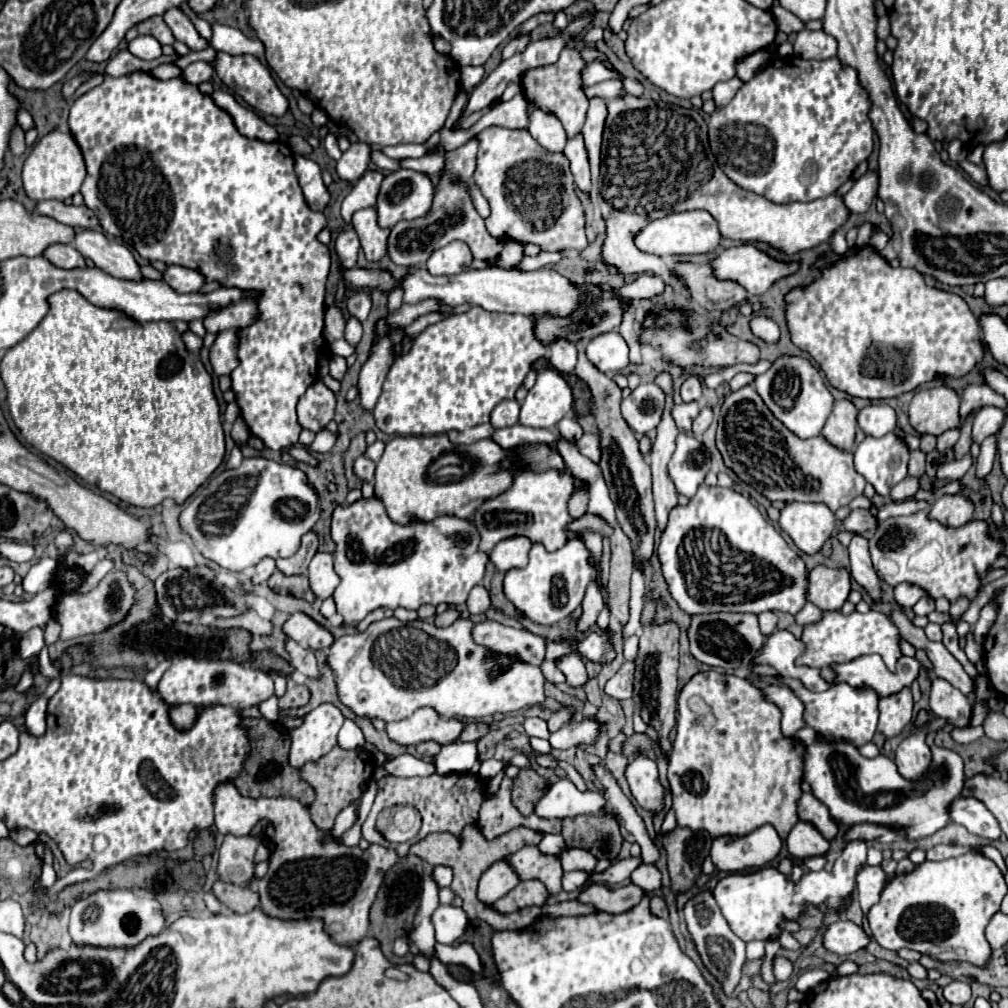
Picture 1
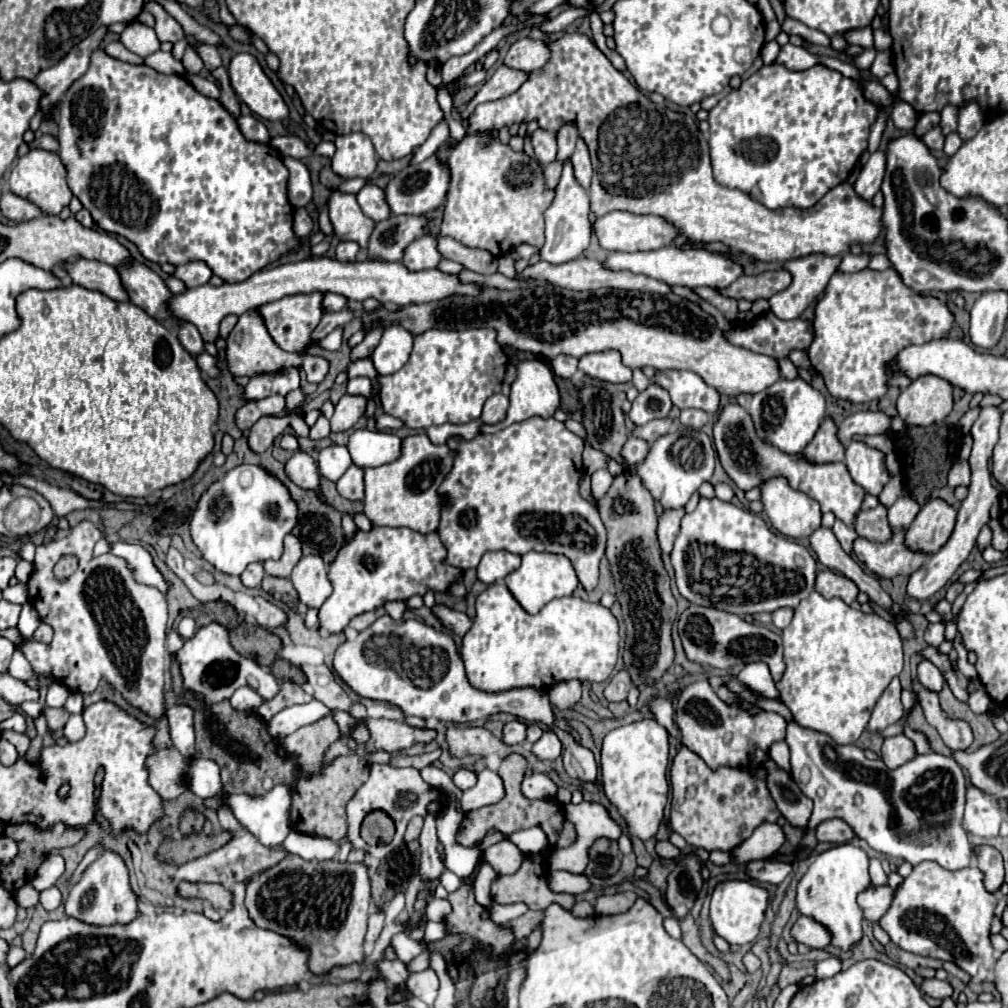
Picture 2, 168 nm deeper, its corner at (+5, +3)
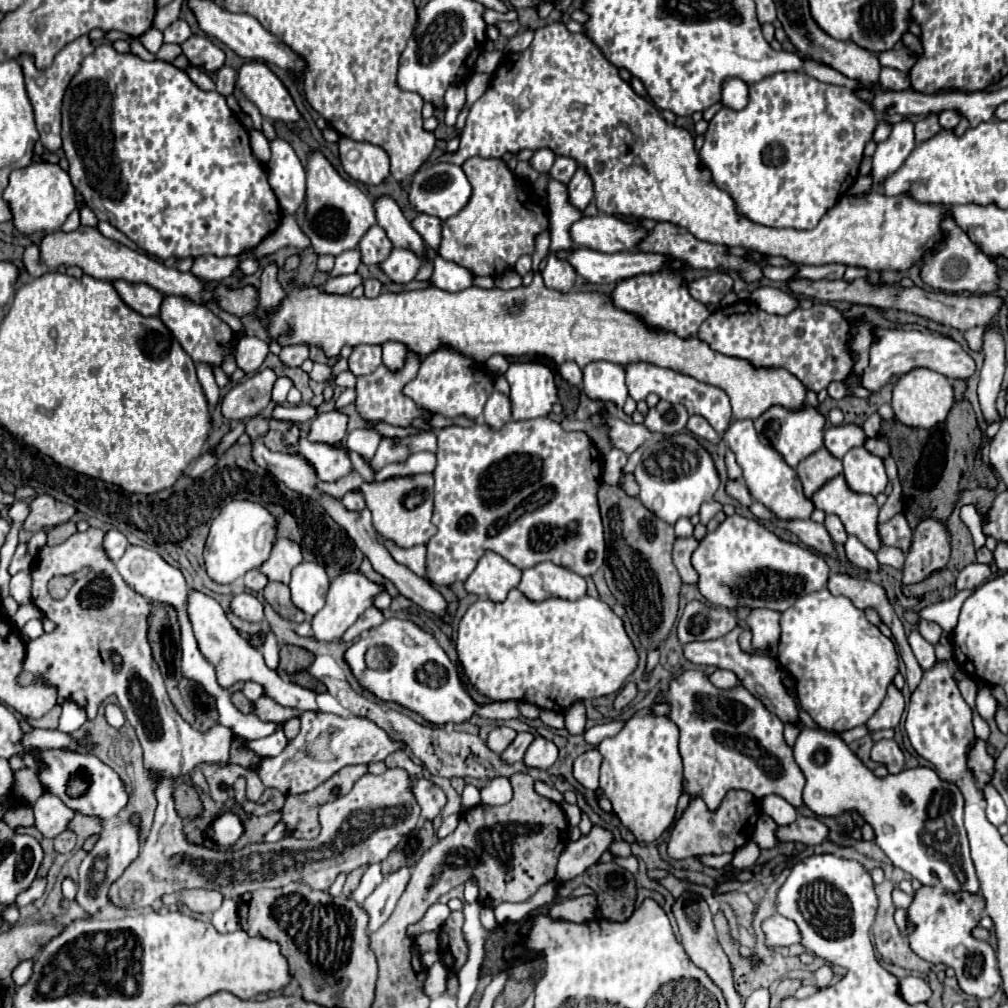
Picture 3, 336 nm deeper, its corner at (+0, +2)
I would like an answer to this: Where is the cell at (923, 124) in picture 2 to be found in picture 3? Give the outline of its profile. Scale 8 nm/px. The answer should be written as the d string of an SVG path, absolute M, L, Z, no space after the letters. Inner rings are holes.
M943 111L939 115L939 123L943 129L953 129L959 123L959 119L961 119L961 115L957 111Z

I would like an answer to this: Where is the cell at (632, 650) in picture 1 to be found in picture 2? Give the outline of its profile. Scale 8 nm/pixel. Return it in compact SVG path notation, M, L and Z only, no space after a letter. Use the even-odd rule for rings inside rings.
M596 470L591 476L591 495L594 500L598 500L598 496L604 496L612 484L612 476L608 470Z

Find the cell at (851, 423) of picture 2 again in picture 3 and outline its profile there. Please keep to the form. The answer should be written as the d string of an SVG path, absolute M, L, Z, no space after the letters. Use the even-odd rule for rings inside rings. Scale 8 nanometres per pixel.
M845 423L839 427L829 427L825 431L825 443L823 445L829 449L829 453L833 453L835 457L841 459L849 449L861 447L861 445L865 445L865 441L867 441L867 435L865 435L861 425Z

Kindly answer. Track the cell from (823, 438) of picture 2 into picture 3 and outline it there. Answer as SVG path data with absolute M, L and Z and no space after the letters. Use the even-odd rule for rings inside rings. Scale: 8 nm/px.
M821 447L819 451L811 453L807 459L803 459L797 465L797 473L799 473L799 479L803 483L805 495L811 497L825 481L843 473L843 463L835 455L827 453L825 447Z

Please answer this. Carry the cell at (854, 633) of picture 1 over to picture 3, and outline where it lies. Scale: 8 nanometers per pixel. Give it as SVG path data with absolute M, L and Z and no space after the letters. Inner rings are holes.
M827 589L813 591L795 601L795 605L781 613L781 639L777 645L777 659L795 677L795 689L801 709L825 731L843 733L865 725L879 709L887 687L899 673L899 651L891 637L885 637L879 627L871 625L861 609L847 597L833 597Z

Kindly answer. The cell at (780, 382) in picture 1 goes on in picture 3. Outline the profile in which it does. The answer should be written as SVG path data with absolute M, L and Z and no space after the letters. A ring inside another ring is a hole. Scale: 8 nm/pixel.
M805 403L803 409L783 409L781 405L773 405L755 419L755 429L763 445L777 449L791 467L797 467L799 461L803 461L807 455L811 455L823 445L825 417L821 415L819 407L813 407L809 403Z

